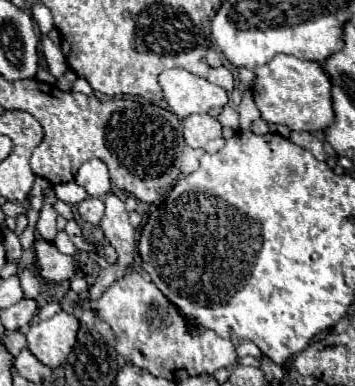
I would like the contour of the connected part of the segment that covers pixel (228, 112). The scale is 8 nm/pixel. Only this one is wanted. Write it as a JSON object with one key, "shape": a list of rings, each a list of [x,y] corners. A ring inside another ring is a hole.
{"shape":[[[224,106],[222,112],[218,114],[218,122],[222,126],[230,126],[230,128],[238,130],[238,114],[236,114],[236,110],[232,106]]]}

